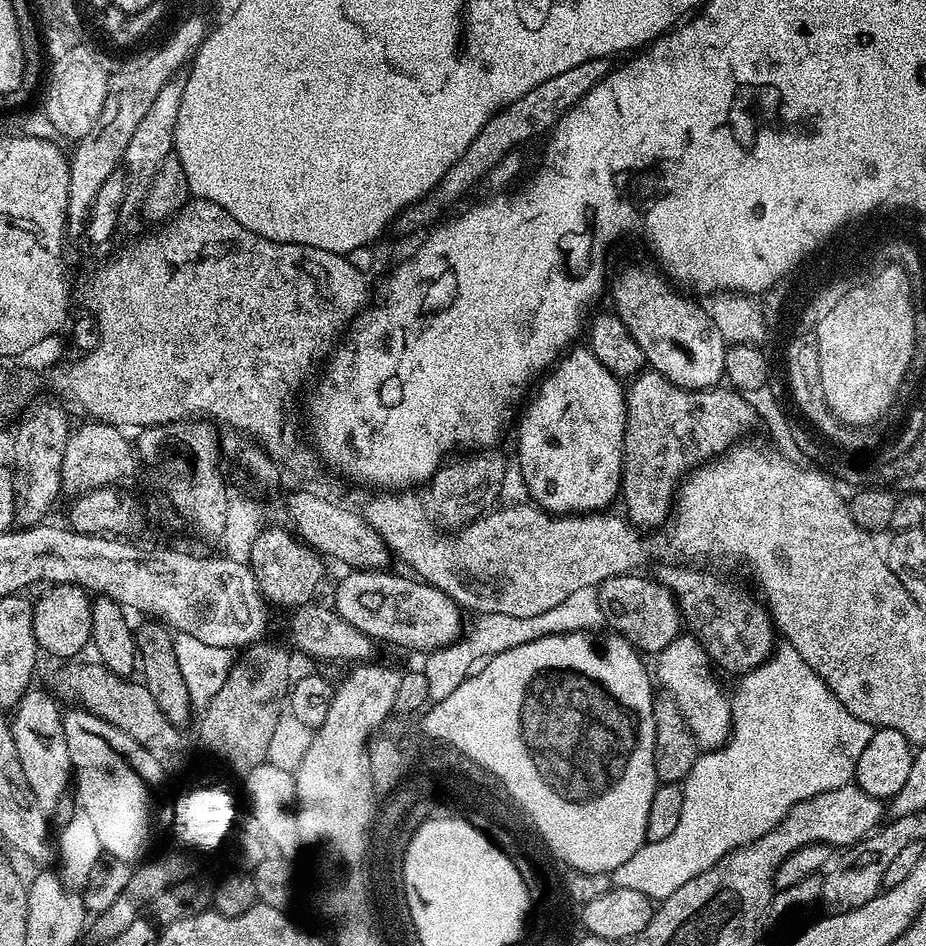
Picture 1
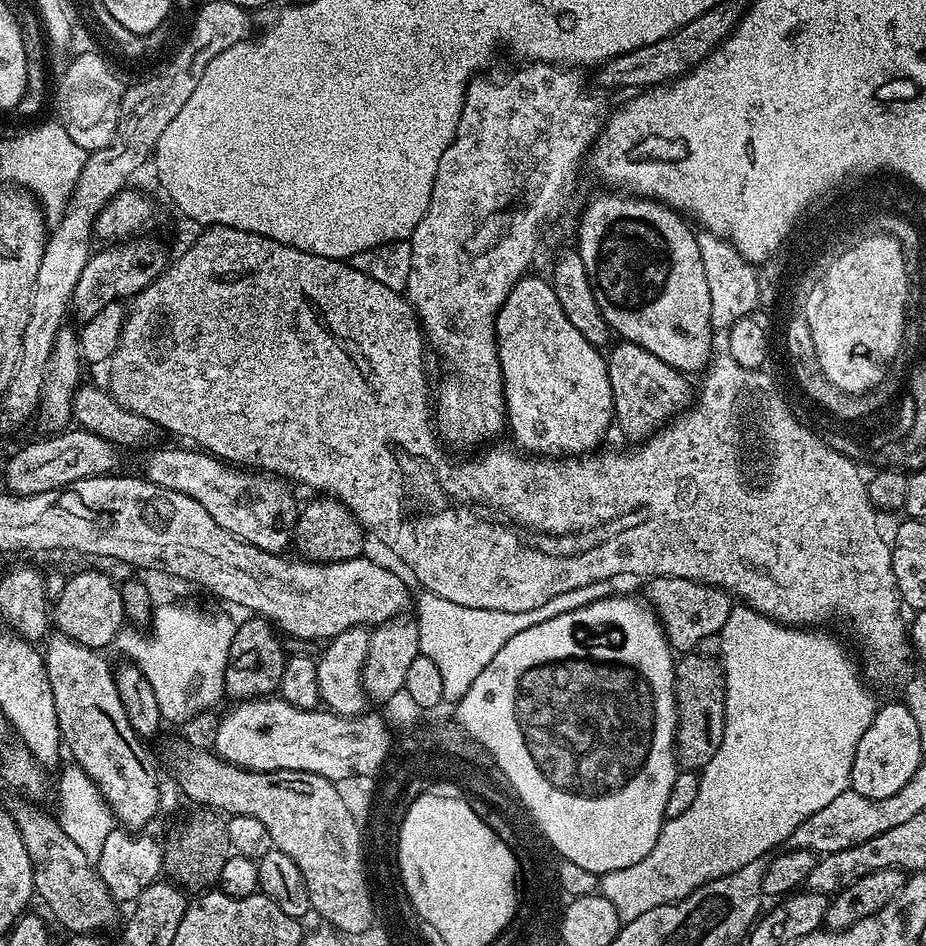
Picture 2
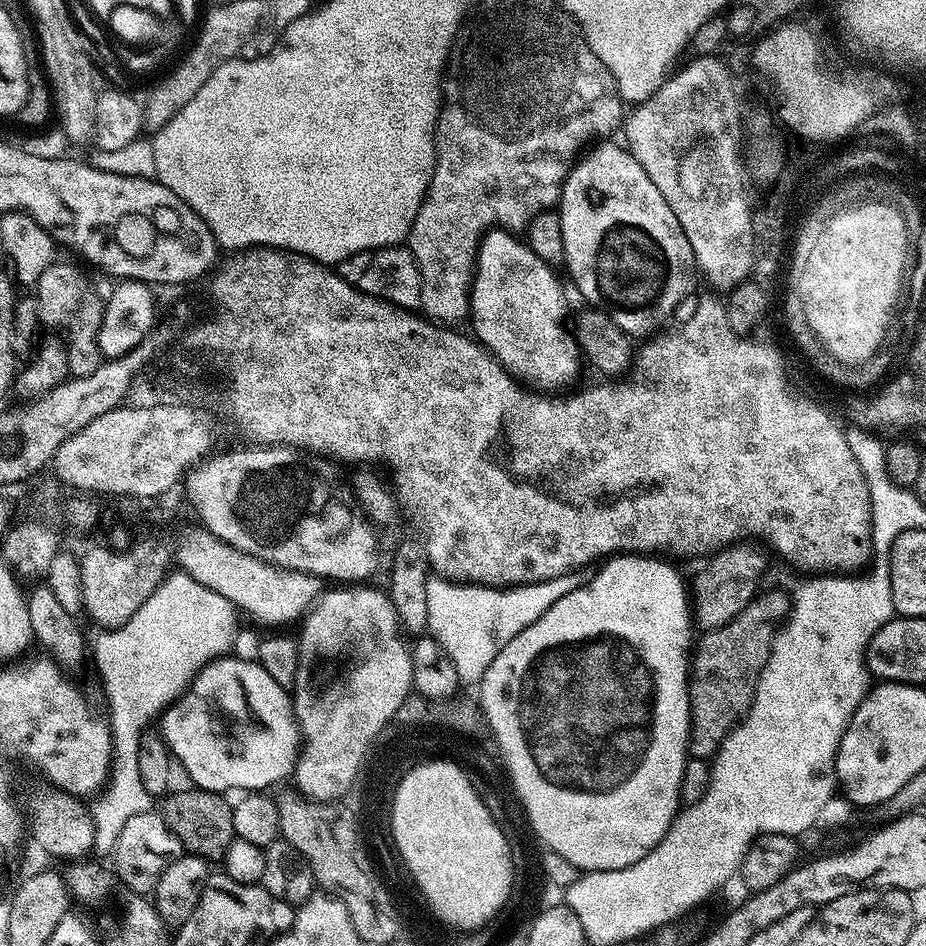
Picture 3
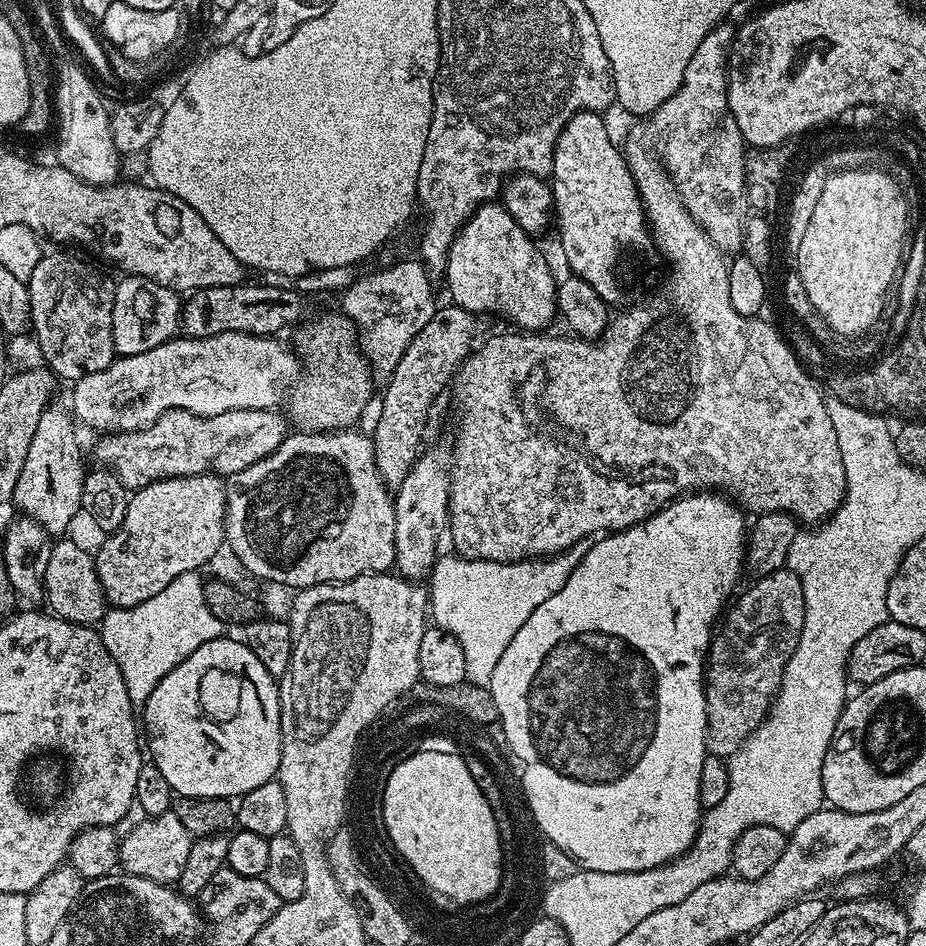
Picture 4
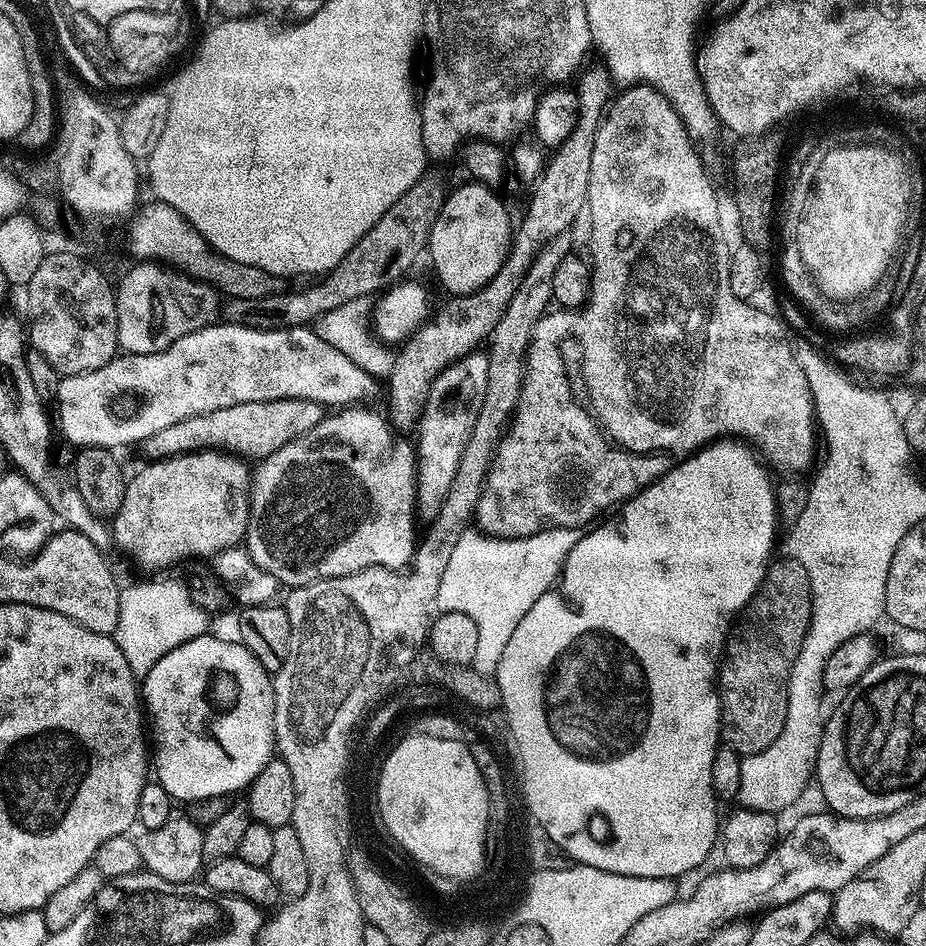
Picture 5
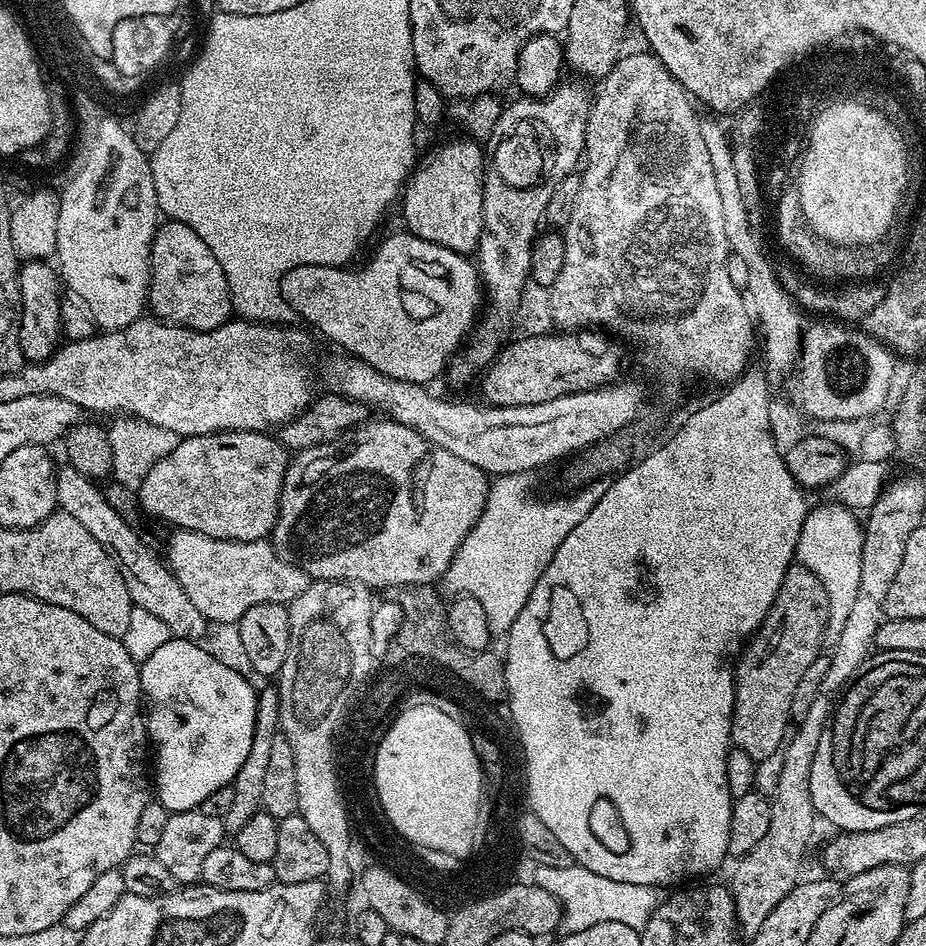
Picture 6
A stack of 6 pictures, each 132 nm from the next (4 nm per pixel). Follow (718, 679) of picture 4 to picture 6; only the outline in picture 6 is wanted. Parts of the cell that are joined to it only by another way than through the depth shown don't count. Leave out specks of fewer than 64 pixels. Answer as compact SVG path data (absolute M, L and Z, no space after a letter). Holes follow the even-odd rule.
M793 562L782 578L782 586L778 586L778 594L764 615L759 628L748 637L738 659L734 664L734 706L732 707L731 743L738 750L746 750L750 758L757 762L777 755L784 748L789 735L788 719L793 719L792 703L794 690L798 690L798 682L802 674L822 654L820 643L826 640L828 619L830 618L830 598L826 594L826 586L818 582L818 574L799 562Z

